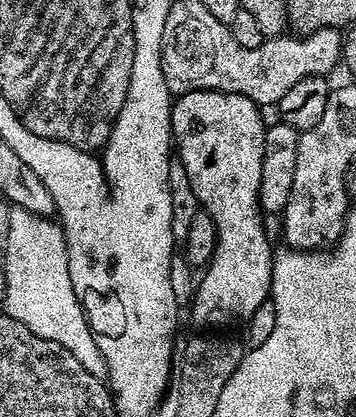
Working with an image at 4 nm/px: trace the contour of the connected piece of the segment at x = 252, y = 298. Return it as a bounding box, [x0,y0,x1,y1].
[172,90,274,326]

